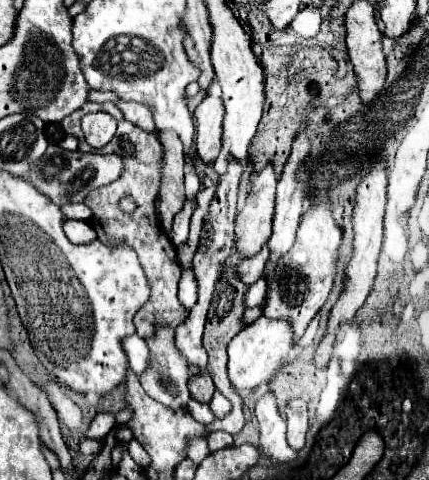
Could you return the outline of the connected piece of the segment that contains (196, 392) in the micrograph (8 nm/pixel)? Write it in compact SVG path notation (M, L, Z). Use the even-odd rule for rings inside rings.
M203 371L201 375L191 375L189 377L189 393L191 399L199 401L199 403L209 403L213 397L215 385L211 381L211 375L207 371Z

